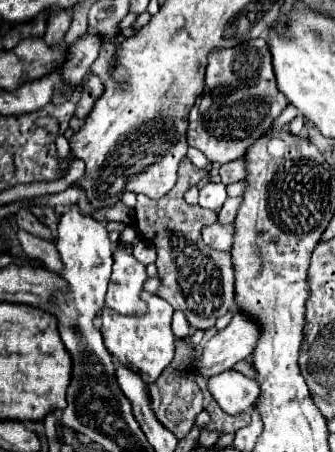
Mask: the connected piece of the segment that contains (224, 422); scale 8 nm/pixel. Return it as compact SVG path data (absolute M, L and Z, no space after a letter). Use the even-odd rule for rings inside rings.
M213 400L205 406L205 410L207 410L209 416L211 416L211 422L203 426L205 430L217 430L217 432L223 432L223 434L225 434L225 432L237 432L237 430L247 426L251 421L251 414L249 412L231 416L231 414L225 414L225 412L217 406L217 402L213 402Z

